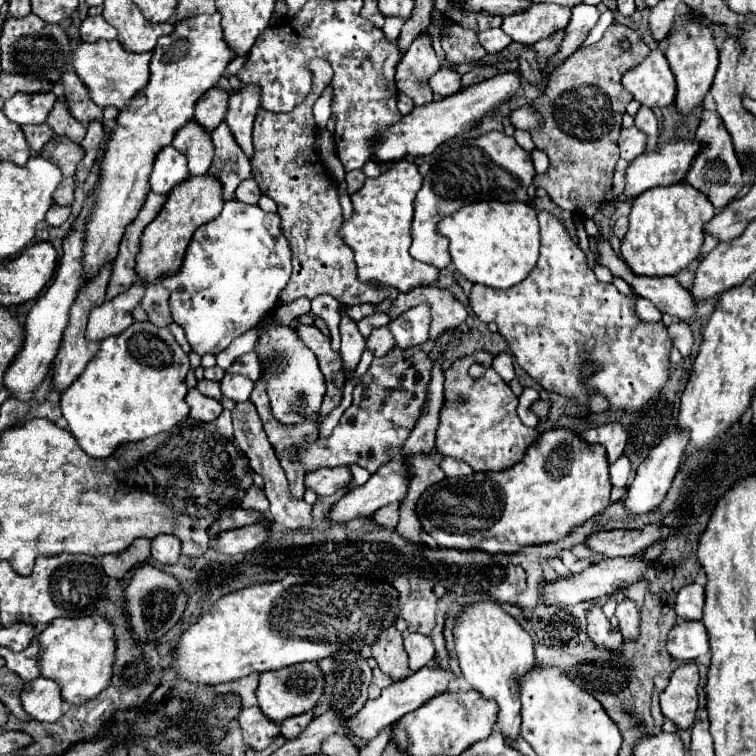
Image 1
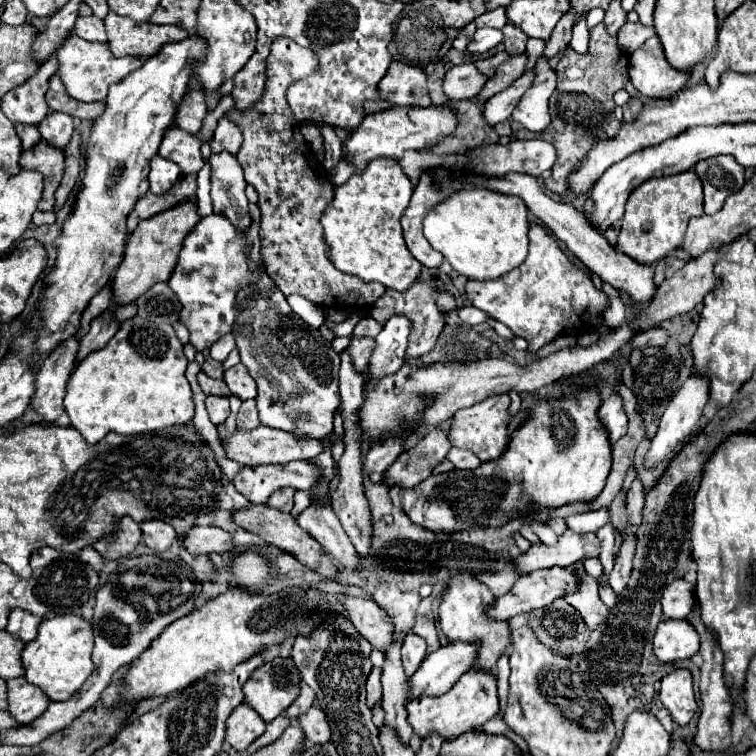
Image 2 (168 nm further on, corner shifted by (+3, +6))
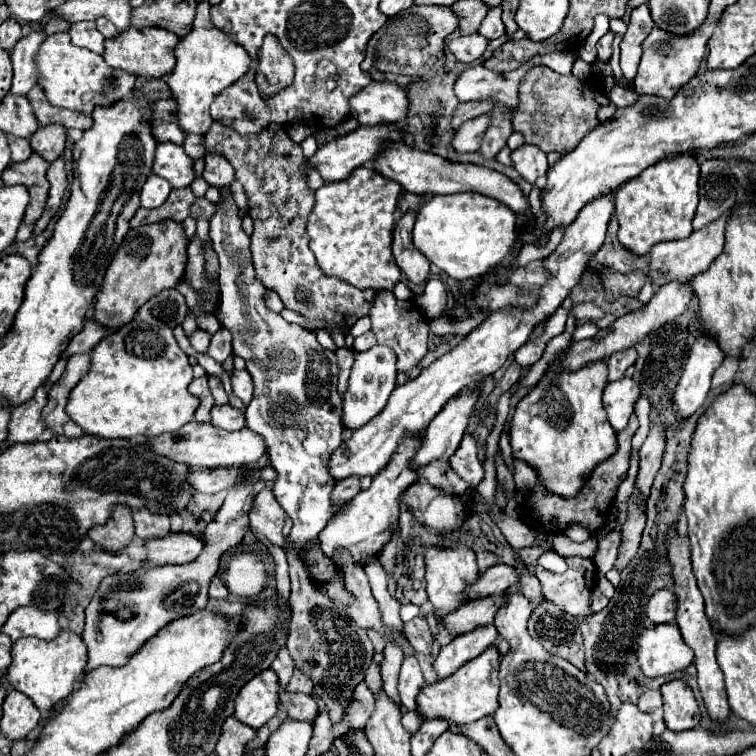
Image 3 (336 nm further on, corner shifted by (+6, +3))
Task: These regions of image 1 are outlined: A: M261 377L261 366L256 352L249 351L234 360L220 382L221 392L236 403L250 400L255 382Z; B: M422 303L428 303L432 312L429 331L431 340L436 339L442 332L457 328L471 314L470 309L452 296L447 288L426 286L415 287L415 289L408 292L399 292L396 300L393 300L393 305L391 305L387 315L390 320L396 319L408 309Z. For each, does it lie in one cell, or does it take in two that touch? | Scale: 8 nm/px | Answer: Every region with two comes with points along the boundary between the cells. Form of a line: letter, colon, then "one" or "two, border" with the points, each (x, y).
A: two, border (227, 372), (244, 374), (254, 382)
B: one

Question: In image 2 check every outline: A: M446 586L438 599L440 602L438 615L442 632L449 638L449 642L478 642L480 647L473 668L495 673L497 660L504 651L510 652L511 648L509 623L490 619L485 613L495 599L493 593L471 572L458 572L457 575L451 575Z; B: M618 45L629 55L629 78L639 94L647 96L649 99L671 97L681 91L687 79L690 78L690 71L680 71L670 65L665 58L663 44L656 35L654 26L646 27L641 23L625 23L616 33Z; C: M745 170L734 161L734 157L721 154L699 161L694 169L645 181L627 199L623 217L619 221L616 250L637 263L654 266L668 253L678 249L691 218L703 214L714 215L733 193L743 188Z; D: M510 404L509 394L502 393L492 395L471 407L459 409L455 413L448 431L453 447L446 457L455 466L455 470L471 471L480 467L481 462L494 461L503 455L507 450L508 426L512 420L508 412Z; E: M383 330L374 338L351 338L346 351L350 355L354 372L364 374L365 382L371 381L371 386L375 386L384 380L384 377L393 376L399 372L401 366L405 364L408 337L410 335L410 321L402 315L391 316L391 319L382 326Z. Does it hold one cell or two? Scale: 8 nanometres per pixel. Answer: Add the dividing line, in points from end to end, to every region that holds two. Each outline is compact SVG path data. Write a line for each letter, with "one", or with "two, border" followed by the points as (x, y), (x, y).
A: one
B: two, border (655, 35), (647, 38), (629, 55)
C: two, border (694, 169), (702, 186), (704, 213)
D: two, border (453, 447), (467, 448), (482, 461)
E: two, border (374, 338), (369, 356), (364, 374)

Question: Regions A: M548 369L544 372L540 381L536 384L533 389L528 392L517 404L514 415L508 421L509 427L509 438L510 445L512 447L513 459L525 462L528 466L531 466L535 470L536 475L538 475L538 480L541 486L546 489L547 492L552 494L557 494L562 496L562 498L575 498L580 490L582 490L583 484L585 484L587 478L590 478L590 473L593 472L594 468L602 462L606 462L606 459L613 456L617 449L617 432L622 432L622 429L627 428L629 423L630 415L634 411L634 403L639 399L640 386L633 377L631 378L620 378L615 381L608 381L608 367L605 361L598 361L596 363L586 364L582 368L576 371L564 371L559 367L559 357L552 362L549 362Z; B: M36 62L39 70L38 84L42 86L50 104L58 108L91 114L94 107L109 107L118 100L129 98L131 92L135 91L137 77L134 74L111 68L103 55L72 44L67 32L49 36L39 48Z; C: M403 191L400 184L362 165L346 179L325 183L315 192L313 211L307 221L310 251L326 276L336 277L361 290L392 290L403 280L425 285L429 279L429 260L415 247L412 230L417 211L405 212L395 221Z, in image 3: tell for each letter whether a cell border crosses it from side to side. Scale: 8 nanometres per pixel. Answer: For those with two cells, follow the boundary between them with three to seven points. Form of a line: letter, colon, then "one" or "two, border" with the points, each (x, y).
A: two, border (608, 381), (603, 390), (602, 405), (607, 421), (616, 433)
B: one
C: two, border (396, 222), (392, 233), (391, 251), (394, 262), (401, 269), (404, 279)

